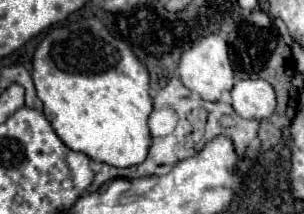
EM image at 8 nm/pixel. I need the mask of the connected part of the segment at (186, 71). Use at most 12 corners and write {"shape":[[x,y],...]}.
{"shape":[[204,37],[182,53],[184,87],[220,101],[234,85],[226,41]]}

